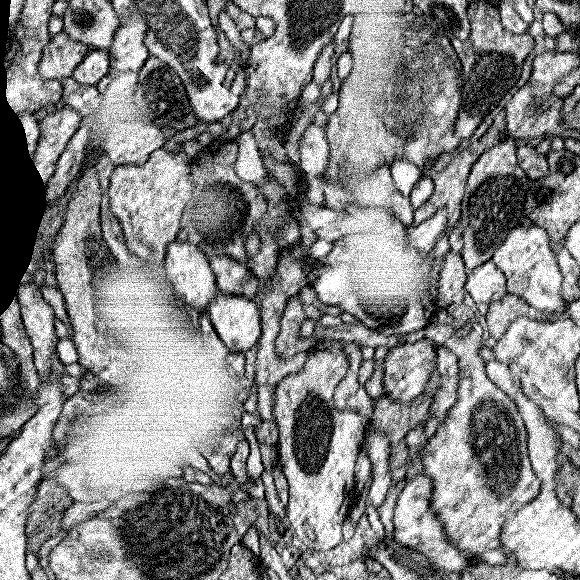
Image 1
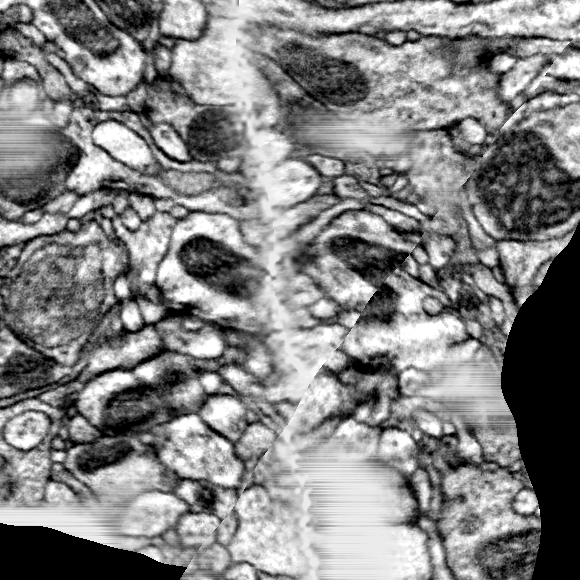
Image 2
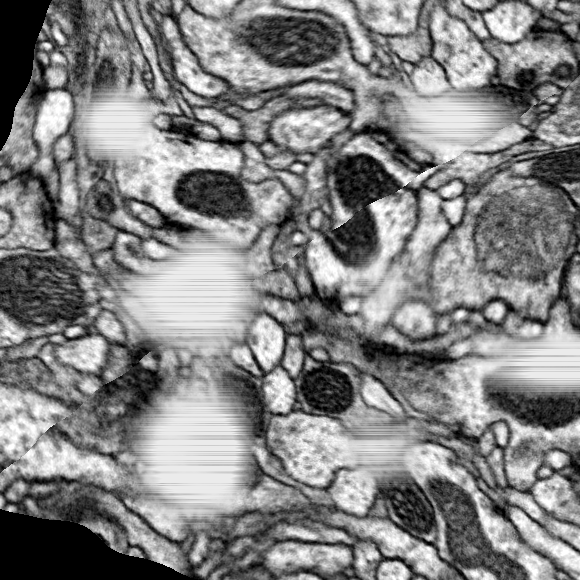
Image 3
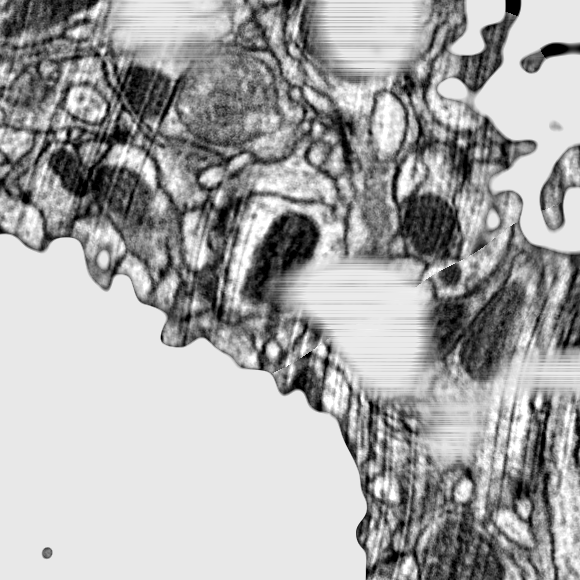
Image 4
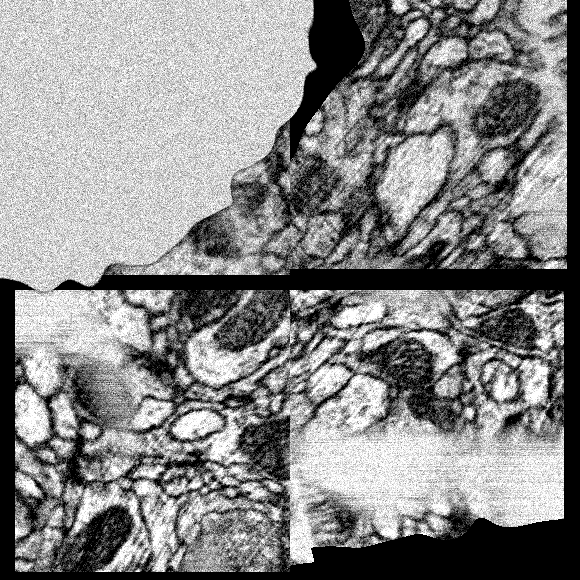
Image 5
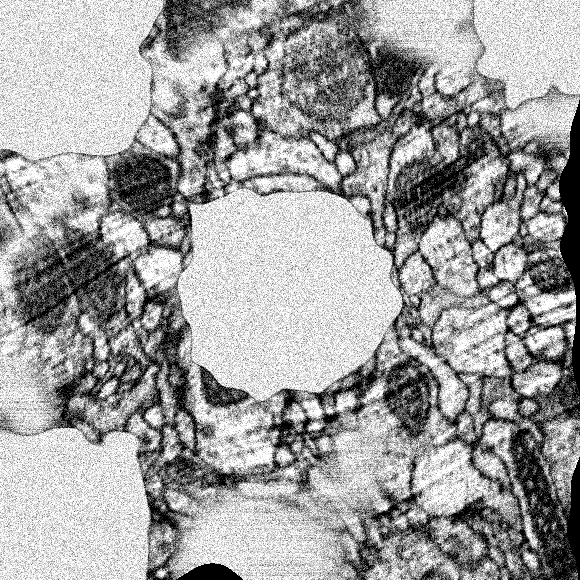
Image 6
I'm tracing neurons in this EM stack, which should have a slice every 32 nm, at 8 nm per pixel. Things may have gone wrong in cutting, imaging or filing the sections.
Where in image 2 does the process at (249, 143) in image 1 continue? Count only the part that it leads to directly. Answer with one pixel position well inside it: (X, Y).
(164, 137)

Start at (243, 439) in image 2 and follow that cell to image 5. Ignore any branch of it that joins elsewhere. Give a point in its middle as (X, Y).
(292, 406)

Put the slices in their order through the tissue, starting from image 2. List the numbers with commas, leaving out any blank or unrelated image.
2, 4, 5, 6, 3, 1

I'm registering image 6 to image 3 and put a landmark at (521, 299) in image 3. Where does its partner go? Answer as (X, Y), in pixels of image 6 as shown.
(273, 45)

